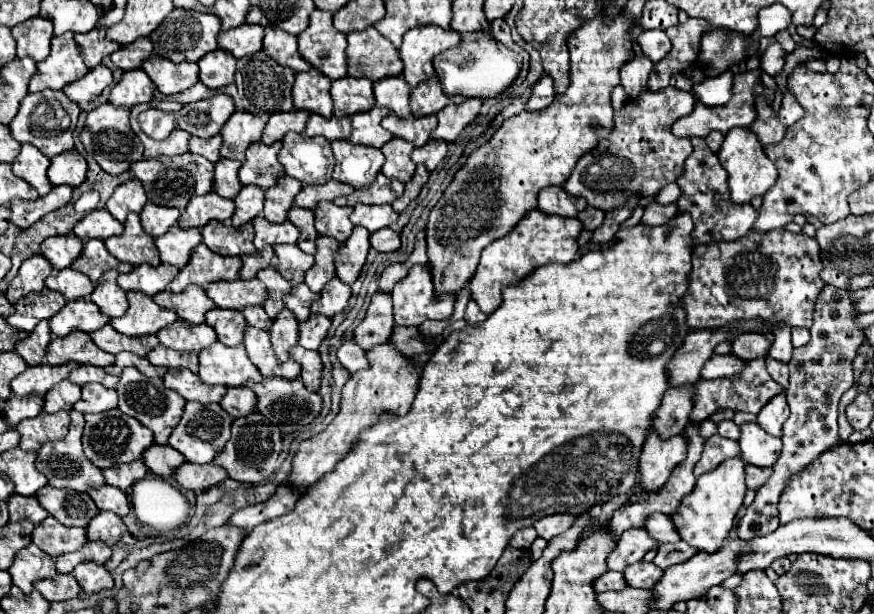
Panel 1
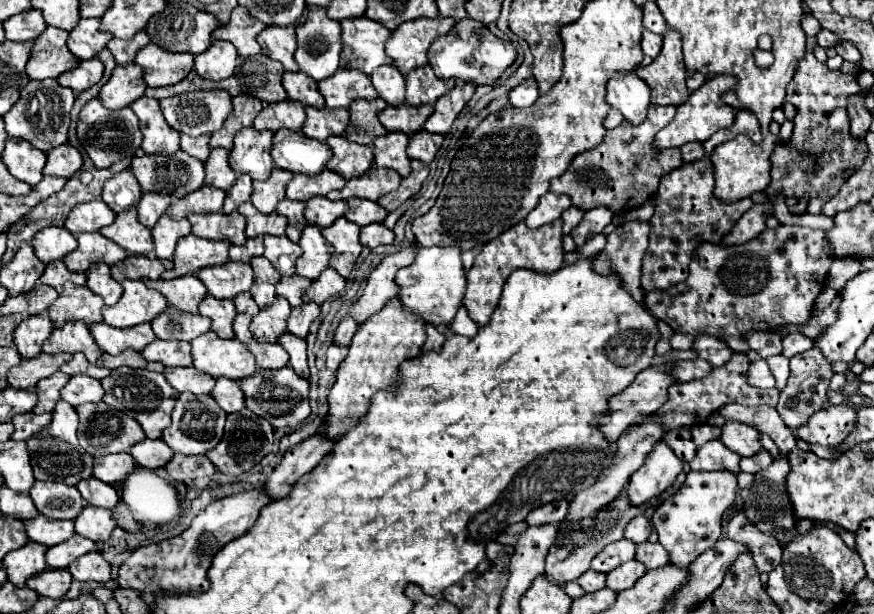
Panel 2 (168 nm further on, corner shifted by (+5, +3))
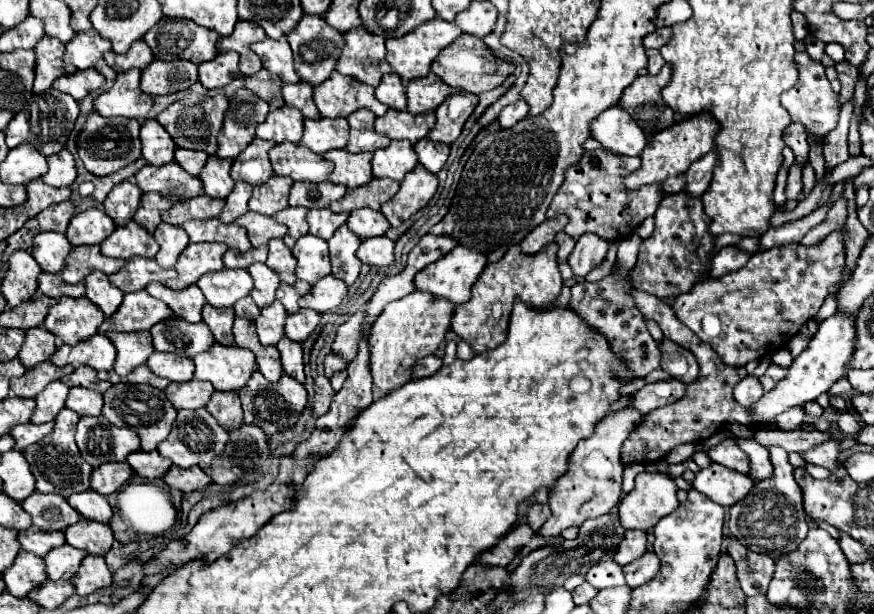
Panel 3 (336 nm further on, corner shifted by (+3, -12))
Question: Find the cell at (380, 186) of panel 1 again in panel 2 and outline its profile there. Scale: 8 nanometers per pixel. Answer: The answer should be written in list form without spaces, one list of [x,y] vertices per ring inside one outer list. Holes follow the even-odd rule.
[[[371,165],[365,175],[349,179],[343,189],[331,191],[331,193],[327,193],[327,197],[331,201],[349,199],[349,197],[361,197],[361,199],[377,201],[381,195],[385,195],[389,191],[395,191],[399,187],[399,183],[401,183],[401,175],[395,173],[395,169]],[[349,191],[355,191],[355,193],[349,193]],[[367,191],[371,191],[371,193],[367,193]]]

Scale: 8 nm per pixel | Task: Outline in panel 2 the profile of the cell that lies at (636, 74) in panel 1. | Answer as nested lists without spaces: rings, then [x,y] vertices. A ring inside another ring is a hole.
[[[635,71],[621,73],[619,77],[611,79],[607,85],[605,101],[619,109],[623,119],[631,125],[641,125],[647,117],[649,107],[649,87],[645,81],[639,81],[635,77]]]

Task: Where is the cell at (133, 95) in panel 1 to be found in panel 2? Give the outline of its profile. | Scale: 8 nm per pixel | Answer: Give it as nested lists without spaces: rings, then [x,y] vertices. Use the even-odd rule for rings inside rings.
[[[127,63],[117,65],[109,77],[109,81],[101,87],[99,99],[107,109],[129,107],[133,101],[143,97],[147,85],[143,81],[143,73],[139,65]]]

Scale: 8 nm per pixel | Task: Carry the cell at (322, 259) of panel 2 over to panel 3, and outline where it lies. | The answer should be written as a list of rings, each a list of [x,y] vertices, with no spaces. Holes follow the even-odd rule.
[[[307,234],[301,240],[297,240],[293,256],[297,258],[297,270],[295,270],[297,280],[305,280],[307,284],[313,286],[317,280],[321,280],[321,276],[331,274],[327,242],[321,240],[319,236]]]

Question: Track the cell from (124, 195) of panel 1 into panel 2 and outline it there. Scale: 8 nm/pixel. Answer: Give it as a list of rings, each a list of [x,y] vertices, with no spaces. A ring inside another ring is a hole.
[[[125,169],[121,173],[115,173],[111,179],[103,185],[103,201],[115,211],[125,211],[131,205],[135,205],[141,197],[141,187],[135,181],[135,175]]]

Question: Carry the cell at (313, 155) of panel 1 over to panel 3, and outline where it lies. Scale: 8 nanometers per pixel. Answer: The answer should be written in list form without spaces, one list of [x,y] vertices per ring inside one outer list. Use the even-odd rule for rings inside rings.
[[[283,142],[269,150],[269,160],[277,176],[289,176],[295,182],[325,182],[331,164],[309,148],[293,142]]]

